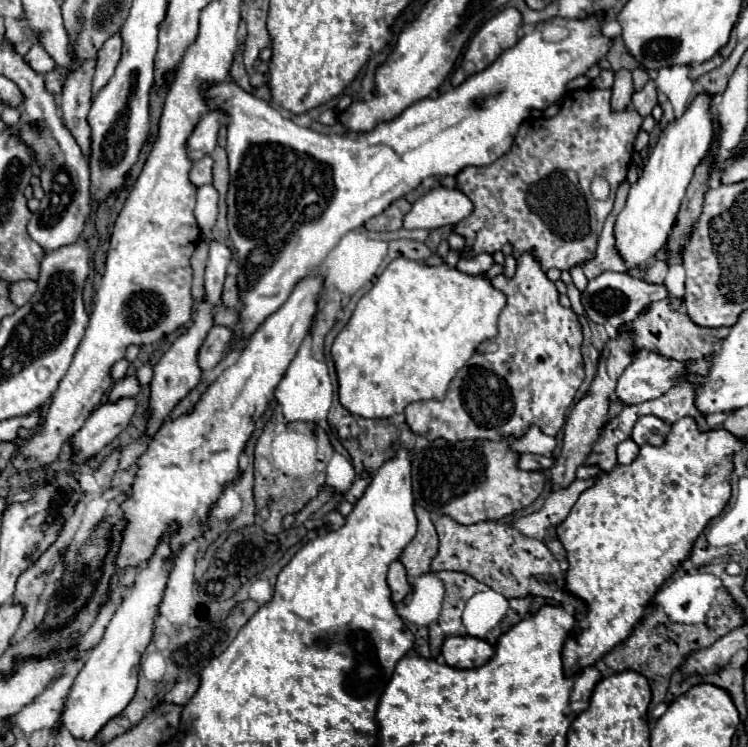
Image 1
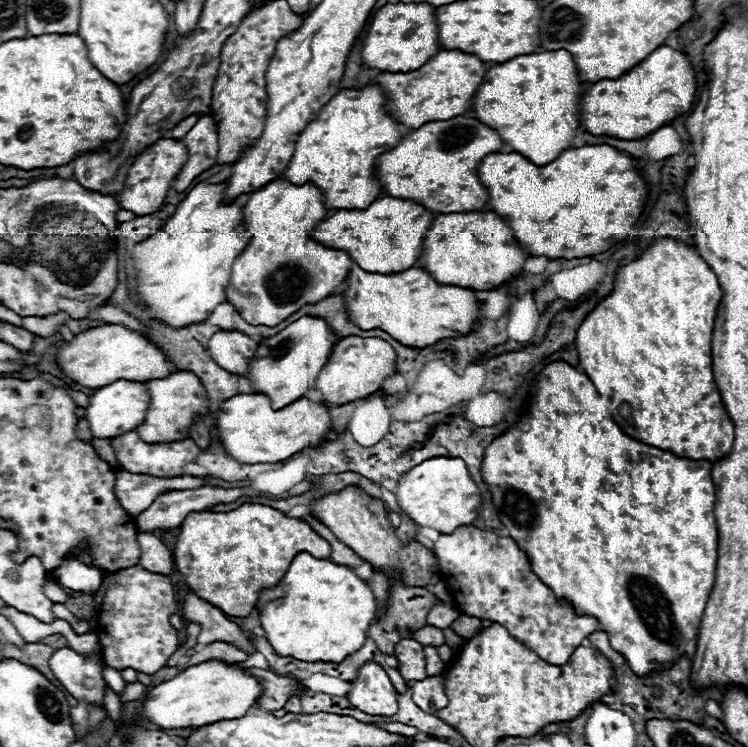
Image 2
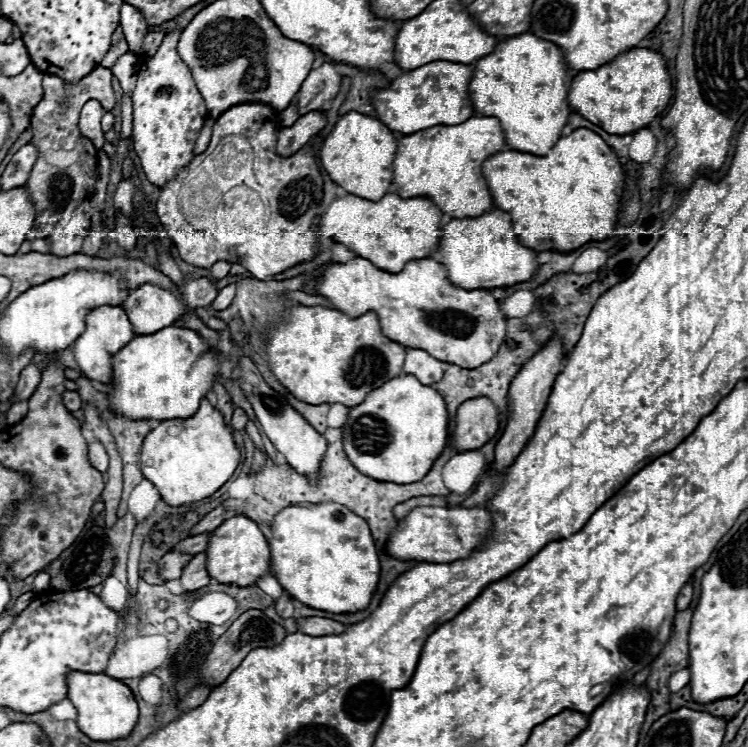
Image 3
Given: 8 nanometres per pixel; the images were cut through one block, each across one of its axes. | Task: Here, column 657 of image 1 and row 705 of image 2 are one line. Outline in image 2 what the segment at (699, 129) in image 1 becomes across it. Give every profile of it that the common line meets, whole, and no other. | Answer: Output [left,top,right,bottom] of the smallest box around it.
[140,660,262,728]

